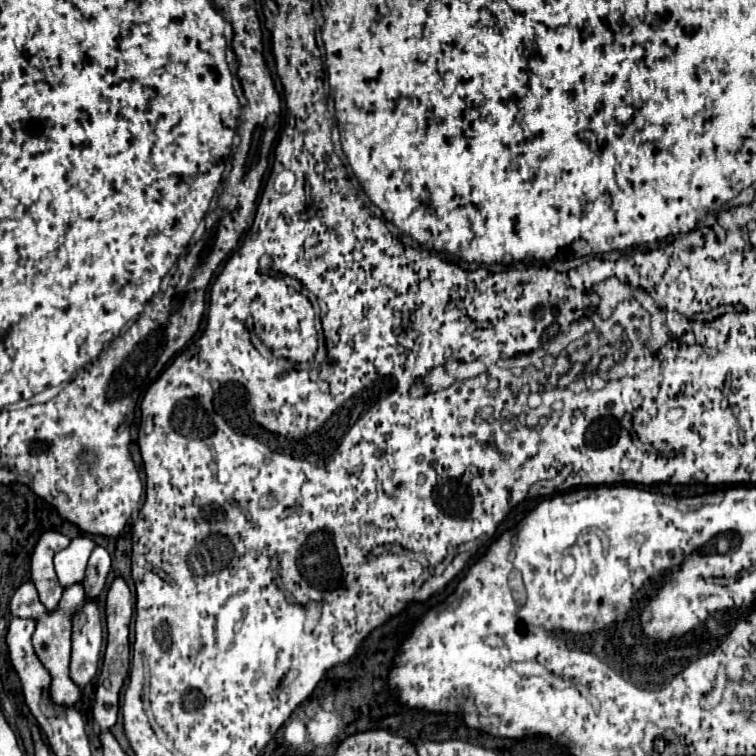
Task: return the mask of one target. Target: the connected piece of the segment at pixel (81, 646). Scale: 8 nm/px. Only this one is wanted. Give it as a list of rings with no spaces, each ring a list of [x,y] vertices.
[[[90,601],[72,615],[72,665],[70,677],[88,685],[96,677],[102,651],[102,618],[98,603]]]

